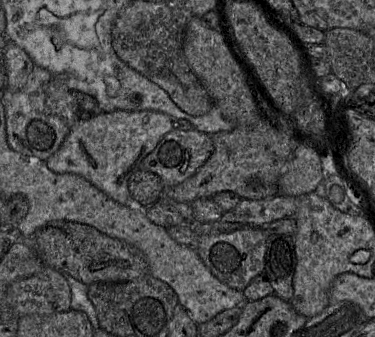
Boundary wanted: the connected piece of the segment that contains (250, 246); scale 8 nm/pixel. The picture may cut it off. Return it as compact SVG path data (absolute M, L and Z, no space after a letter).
M249 228L202 238L197 253L221 282L243 291L256 276L264 273L268 236L262 228Z

